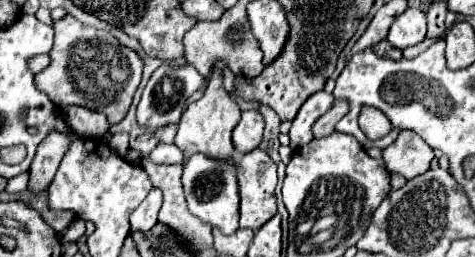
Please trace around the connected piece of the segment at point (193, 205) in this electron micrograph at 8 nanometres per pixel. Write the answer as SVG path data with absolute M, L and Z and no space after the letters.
M194 155L184 165L182 185L188 201L188 209L196 215L202 223L210 227L218 227L224 235L232 235L238 229L238 185L236 185L236 165L214 161L204 155Z

